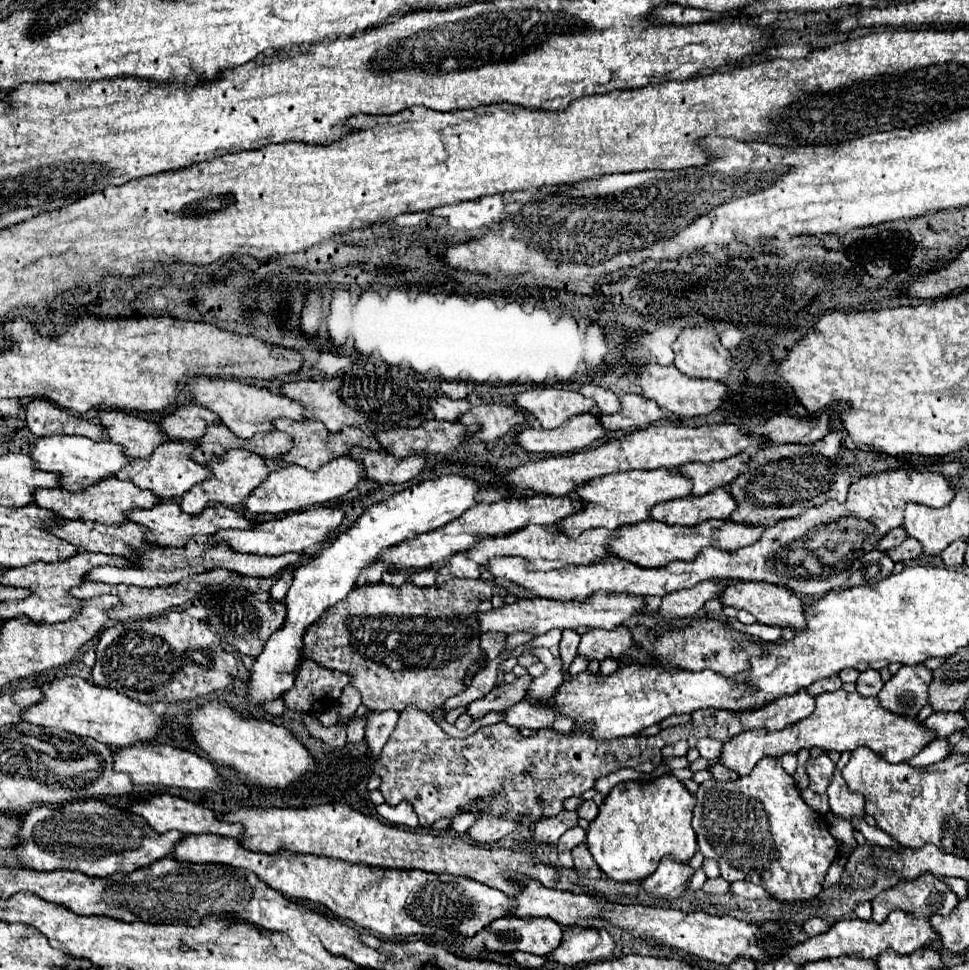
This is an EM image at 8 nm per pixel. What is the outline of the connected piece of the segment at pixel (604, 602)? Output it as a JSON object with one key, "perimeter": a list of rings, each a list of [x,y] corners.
{"perimeter":[[[596,593],[588,601],[556,601],[556,599],[522,599],[512,605],[504,605],[502,609],[492,609],[488,613],[478,613],[480,629],[482,631],[500,631],[500,633],[514,633],[514,631],[528,631],[532,635],[542,635],[550,631],[552,627],[556,629],[578,629],[578,627],[588,627],[588,629],[616,629],[620,627],[626,619],[634,617],[640,613],[644,605],[644,597],[630,597],[630,595],[602,595]]]}

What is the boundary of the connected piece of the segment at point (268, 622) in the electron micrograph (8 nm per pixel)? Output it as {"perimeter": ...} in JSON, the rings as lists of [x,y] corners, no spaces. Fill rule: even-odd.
{"perimeter":[[[220,585],[218,589],[210,589],[210,593],[202,593],[206,601],[206,607],[212,609],[212,617],[208,623],[216,629],[224,645],[232,645],[236,651],[242,655],[258,657],[262,651],[262,645],[266,643],[266,637],[282,625],[282,617],[286,615],[286,609],[282,609],[282,603],[272,603],[272,601],[258,601],[254,593],[248,593],[244,587],[234,587],[234,585]]]}

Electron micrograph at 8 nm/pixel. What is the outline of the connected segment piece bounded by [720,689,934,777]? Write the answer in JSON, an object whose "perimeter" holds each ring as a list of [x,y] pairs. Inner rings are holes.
{"perimeter":[[[838,689],[834,693],[820,693],[814,699],[816,707],[812,715],[794,725],[788,725],[778,733],[762,733],[760,729],[752,729],[726,741],[720,749],[720,763],[744,777],[766,755],[782,757],[786,753],[798,753],[800,749],[812,749],[812,747],[838,753],[854,751],[858,747],[868,747],[890,763],[902,763],[918,755],[920,749],[934,739],[934,733],[930,733],[918,721],[904,719],[882,709],[876,697],[862,697],[858,693],[846,693],[844,689]]]}

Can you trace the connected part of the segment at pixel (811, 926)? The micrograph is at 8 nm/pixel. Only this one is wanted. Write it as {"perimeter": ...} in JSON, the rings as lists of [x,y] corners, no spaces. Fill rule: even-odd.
{"perimeter":[[[820,917],[816,919],[810,919],[806,921],[806,925],[802,925],[802,931],[806,937],[814,937],[814,935],[820,935],[820,933],[826,933],[828,931],[828,923]]]}

